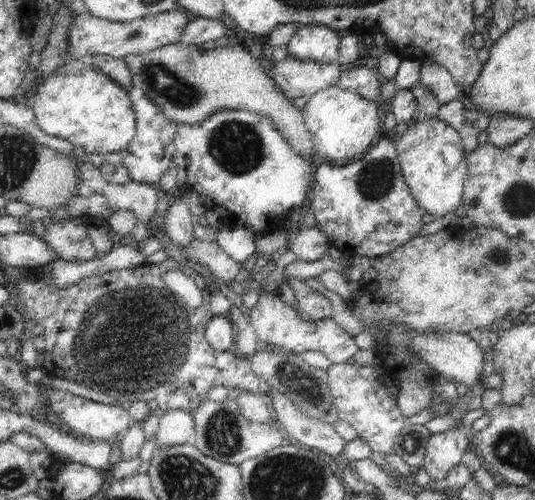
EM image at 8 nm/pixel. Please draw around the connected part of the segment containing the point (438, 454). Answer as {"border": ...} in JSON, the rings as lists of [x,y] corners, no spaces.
{"border":[[[483,408],[468,411],[462,417],[462,427],[432,433],[427,439],[423,469],[430,474],[433,482],[446,479],[448,471],[461,464],[460,458],[468,449],[469,436],[473,433],[471,427],[476,419],[486,413]]]}

